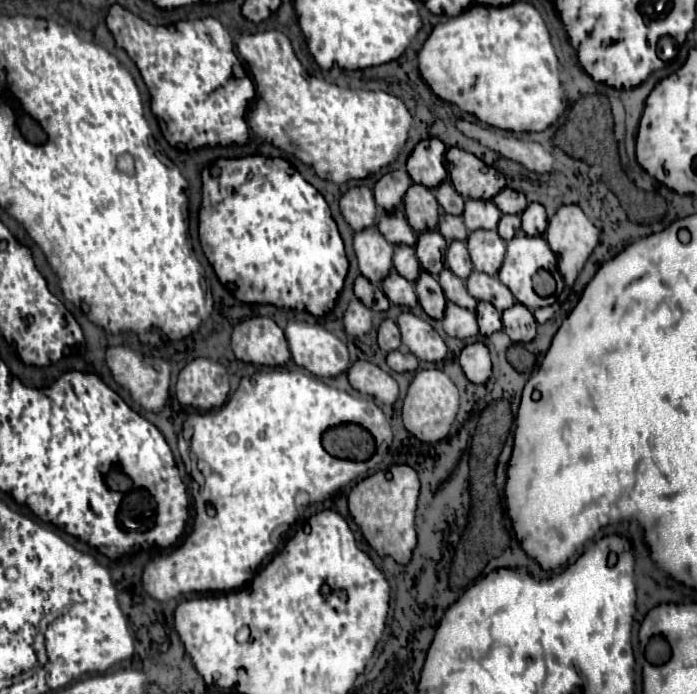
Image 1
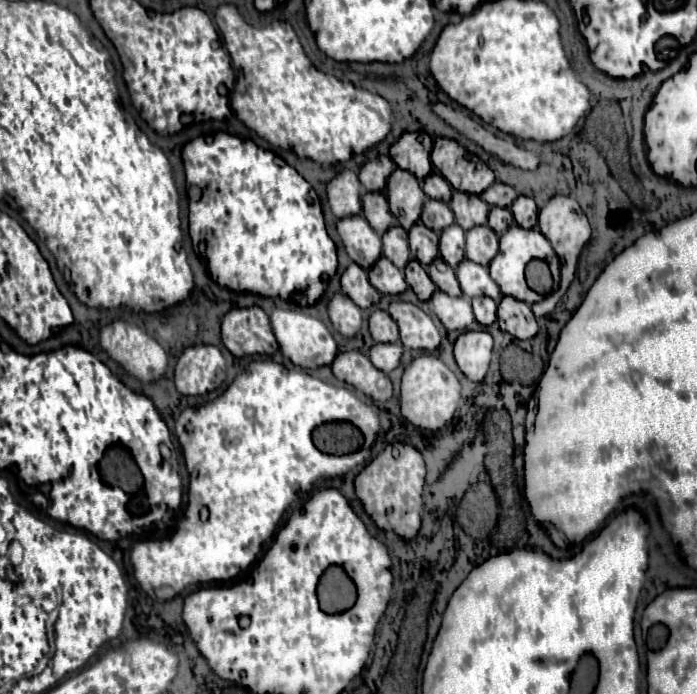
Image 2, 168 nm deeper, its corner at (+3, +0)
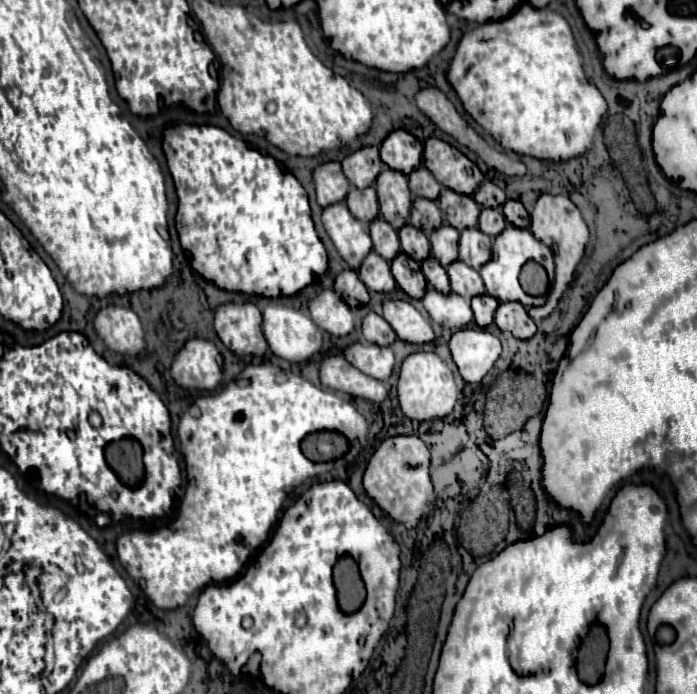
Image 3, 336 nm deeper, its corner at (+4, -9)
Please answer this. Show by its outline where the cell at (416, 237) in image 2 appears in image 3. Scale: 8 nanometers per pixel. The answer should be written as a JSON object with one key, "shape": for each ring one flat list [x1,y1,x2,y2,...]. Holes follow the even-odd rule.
{"shape":[[405,224,401,230,399,230,399,238,401,238,401,250,415,258,415,262,423,262,431,256,431,244,429,244,429,238,417,230,415,226,411,224]]}

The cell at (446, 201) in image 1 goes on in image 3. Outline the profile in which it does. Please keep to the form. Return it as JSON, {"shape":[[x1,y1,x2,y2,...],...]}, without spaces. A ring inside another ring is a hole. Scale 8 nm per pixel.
{"shape":[[419,166,417,170,413,170,407,178,409,178,409,188,413,196,421,196,433,202,439,198,441,186,425,166]]}

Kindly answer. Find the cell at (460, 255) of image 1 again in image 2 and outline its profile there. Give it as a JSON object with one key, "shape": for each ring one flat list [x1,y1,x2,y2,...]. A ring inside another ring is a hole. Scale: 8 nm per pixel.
{"shape":[[456,223,442,229,440,255,452,267,456,267,464,259,464,229,460,229]]}

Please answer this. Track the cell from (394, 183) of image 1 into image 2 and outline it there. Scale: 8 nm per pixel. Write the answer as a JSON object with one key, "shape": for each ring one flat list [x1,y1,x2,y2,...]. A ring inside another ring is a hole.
{"shape":[[378,155,372,161,366,161,358,169,358,179,368,191,384,191,390,173,394,171,394,163,388,155]]}

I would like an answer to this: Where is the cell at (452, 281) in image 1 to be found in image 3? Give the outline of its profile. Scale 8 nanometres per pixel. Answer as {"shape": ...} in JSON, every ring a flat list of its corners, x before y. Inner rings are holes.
{"shape":[[429,256,425,262,421,262,421,270,423,270,427,282,429,282,435,290,439,290,441,294,451,294,447,272,445,272,445,268,439,264,437,258]]}

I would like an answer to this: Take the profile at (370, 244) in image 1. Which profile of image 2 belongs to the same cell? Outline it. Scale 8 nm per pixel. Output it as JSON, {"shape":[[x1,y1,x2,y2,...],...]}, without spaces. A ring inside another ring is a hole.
{"shape":[[352,215,352,217,338,219,336,229,346,247,348,257,354,263,358,263,362,269,368,271,382,255,382,239,368,225,364,215]]}

